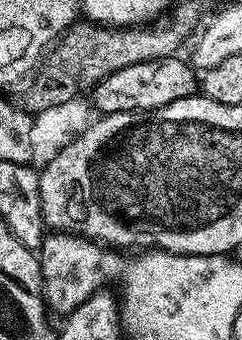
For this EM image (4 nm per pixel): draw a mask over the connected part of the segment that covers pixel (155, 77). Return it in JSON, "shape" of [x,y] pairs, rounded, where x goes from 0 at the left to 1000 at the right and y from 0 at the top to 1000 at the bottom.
{"shape":[[[748,162],[682,165],[669,176],[562,182],[562,194],[512,194],[459,224],[434,224],[409,247],[388,250],[380,285],[409,332],[442,329],[591,329],[694,300],[727,300],[764,282],[806,279],[826,259],[826,224],[798,185],[748,176]]]}

